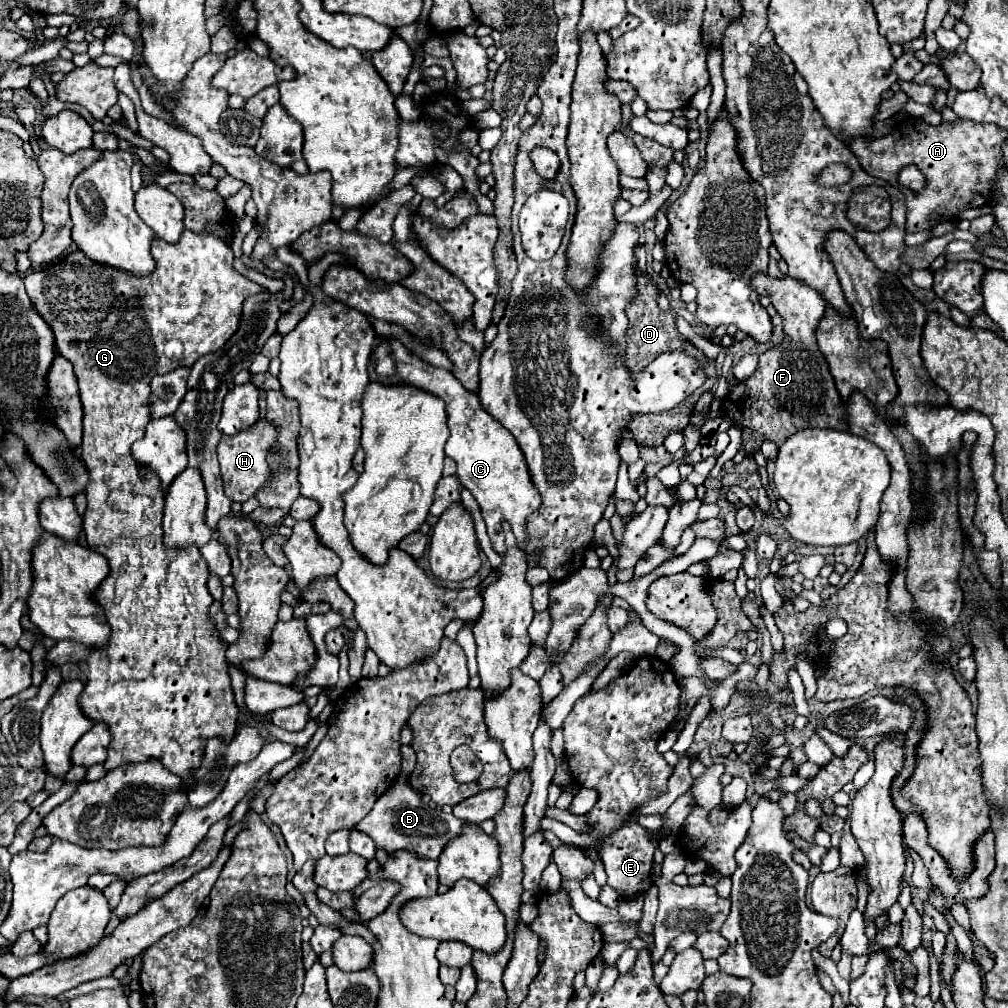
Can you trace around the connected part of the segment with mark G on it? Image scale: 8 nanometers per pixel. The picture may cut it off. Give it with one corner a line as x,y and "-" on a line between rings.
189,229
183,231
179,243
167,243
163,239
153,239
153,245
151,245
151,255
157,263
157,269
153,271
153,275
149,277
143,277
143,279
137,279
129,273
123,273
123,271
117,271
113,267
105,267
101,263
95,263
91,259
87,259
83,253
79,251
73,251
67,255
67,259
63,259
61,263
53,263
49,267
45,267
45,271
35,271
35,273
29,273
25,277
25,287
27,287
27,295
35,301
41,317
53,327
53,333
55,333
55,345
57,345
57,351
69,359
73,363
73,369
75,369
75,377
77,377
77,383
79,383
79,395
81,395
81,401
83,401
83,443
81,443
81,451
83,451
83,461
85,461
85,467
89,471
89,483
85,487
85,495
87,495
87,511
83,515
83,529
85,529
85,535
87,535
87,545
105,555
107,561
109,561
109,575
107,579
97,587
97,591
93,593
97,599
97,603
103,607
105,611
105,619
111,627
111,635
109,635
109,643
107,647
103,649
93,649
93,647
81,647
81,643
73,643
73,641
59,641
49,653
46,655
46,671
49,667
57,665
61,667
67,662
79,663
83,665
83,671
87,675
87,685
79,697
79,709
83,715
87,715
91,721
95,723
105,723
111,731
111,745
109,745
109,753
107,753
107,761
105,761
105,769
111,771
115,767
119,767
121,763
145,763
145,761
151,761
151,759
159,759
161,765
165,769
169,769
171,773
179,775
185,783
189,779
189,771
195,771
199,765
201,765
201,759
205,755
205,741
211,739
211,737
221,737
223,741
229,743
229,739
235,735
235,727
237,727
237,715
239,715
239,709
233,701
233,691
231,691
231,679
229,679
229,673
227,673
227,661
225,661
225,643
217,639
217,635
213,633
215,627
213,623
209,621
209,605
213,603
213,597
209,595
205,583
209,579
207,571
205,571
205,561
201,559
201,553
197,547
187,547
187,549
169,549
163,545
163,531
161,531
161,515
163,515
163,491
159,487
159,481
153,473
147,475
147,479
141,479
139,477
139,467
131,455
131,445
145,433
145,425
149,423
151,415
149,415
149,383
153,379
153,375
159,375
159,373
169,373
177,367
191,367
199,357
207,355
207,353
213,353
217,349
221,349
229,339
231,335
237,331
239,327
239,319
241,319
241,303
261,291
263,287
253,283
251,279
247,279
245,275
237,273
235,267
233,267
233,251
229,247
229,243
225,243
223,239
211,235
211,233
193,233

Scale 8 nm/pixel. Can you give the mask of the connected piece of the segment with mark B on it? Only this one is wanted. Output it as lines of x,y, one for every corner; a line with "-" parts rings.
397,781
393,783
375,803
375,807
357,823
357,829
367,833
377,847
383,847
387,853
397,849
413,851
427,859
437,859
445,849
445,843
461,835
461,827
467,821
457,819
451,813
445,813
437,805
427,805
421,801
421,795
411,789
409,783

